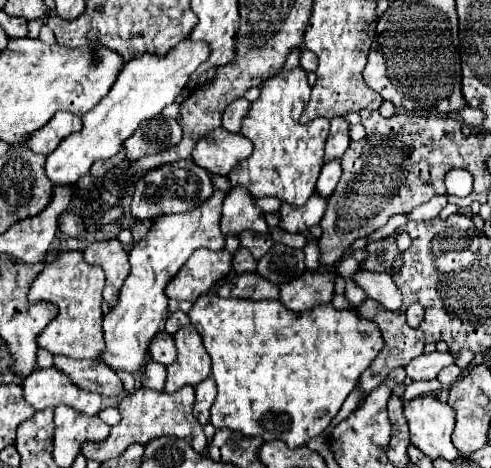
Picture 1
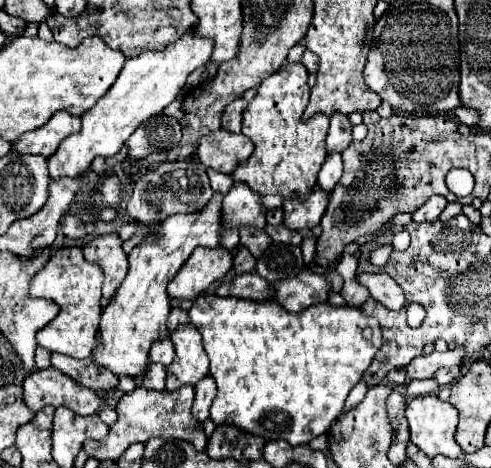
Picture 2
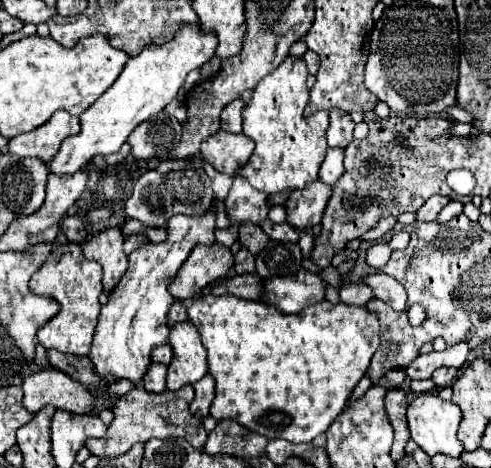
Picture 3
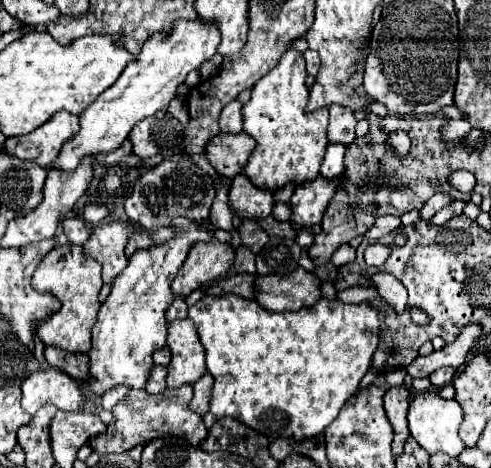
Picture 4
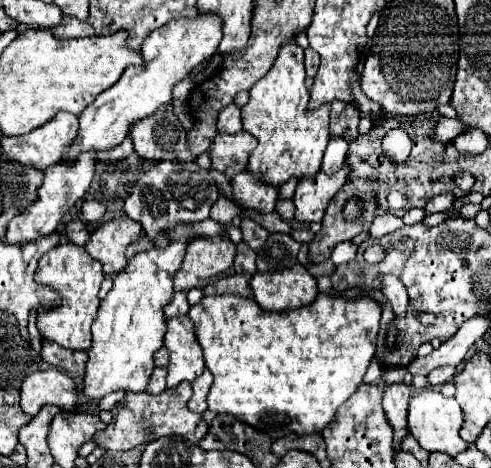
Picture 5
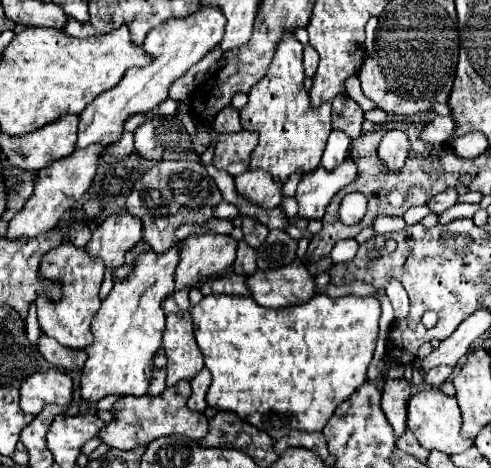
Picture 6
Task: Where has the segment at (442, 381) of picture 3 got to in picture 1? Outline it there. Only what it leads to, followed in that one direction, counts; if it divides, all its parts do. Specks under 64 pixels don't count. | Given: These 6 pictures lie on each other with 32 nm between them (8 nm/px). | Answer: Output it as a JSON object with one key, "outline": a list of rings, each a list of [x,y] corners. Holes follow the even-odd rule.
{"outline":[[[450,364],[450,366],[446,366],[446,368],[440,370],[438,380],[442,382],[442,386],[450,386],[450,384],[454,384],[458,378],[462,378],[462,374],[464,374],[462,368],[458,368],[456,364]]]}

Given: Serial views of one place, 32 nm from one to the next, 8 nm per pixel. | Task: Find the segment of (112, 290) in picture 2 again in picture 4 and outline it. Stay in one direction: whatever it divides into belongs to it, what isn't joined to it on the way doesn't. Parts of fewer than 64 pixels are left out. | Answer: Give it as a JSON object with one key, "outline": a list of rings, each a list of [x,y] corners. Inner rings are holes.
{"outline":[[[112,222],[96,228],[88,242],[82,246],[88,258],[102,264],[102,280],[112,284],[114,278],[128,266],[124,246],[136,230],[126,222]]]}

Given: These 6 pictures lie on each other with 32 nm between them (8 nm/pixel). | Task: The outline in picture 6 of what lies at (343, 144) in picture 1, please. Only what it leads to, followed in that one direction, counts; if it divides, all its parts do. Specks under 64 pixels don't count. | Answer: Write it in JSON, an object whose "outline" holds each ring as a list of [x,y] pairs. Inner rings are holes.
{"outline":[[[336,98],[332,100],[332,130],[346,132],[350,138],[360,136],[360,124],[364,120],[364,112],[354,100]]]}

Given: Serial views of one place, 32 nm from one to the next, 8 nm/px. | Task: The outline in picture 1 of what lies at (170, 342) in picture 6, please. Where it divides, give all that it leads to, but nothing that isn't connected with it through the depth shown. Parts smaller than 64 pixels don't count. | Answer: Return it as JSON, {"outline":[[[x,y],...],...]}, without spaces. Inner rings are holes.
{"outline":[[[184,326],[180,332],[174,334],[174,342],[178,348],[178,358],[174,364],[168,366],[168,378],[164,392],[172,394],[182,386],[196,386],[210,376],[210,356],[202,344],[200,334],[196,328]]]}

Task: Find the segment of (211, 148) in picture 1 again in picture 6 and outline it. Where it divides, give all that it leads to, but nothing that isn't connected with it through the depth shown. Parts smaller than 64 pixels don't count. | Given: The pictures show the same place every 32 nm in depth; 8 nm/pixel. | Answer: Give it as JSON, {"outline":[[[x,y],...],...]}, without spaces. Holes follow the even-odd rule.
{"outline":[[[246,130],[236,134],[218,134],[212,164],[218,170],[228,172],[230,176],[238,176],[248,170],[248,160],[256,144],[258,144],[256,134]]]}

